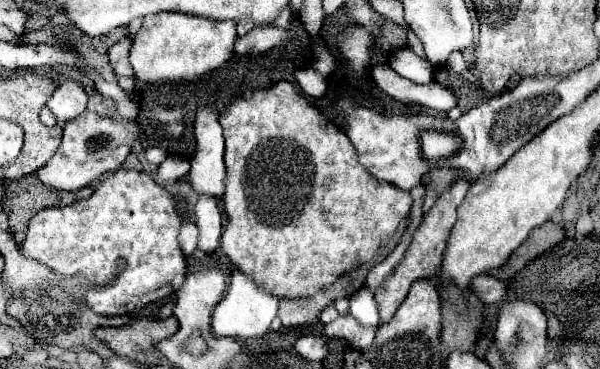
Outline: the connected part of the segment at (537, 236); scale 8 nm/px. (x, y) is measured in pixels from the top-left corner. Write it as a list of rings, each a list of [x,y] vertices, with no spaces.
[[[544,222],[540,228],[536,228],[530,234],[530,238],[518,250],[514,250],[514,254],[508,258],[508,262],[504,266],[492,270],[490,274],[496,276],[496,278],[500,278],[500,280],[508,280],[520,268],[524,268],[532,258],[536,258],[538,254],[550,250],[552,246],[556,246],[562,240],[564,240],[564,228],[562,228],[562,224]]]

